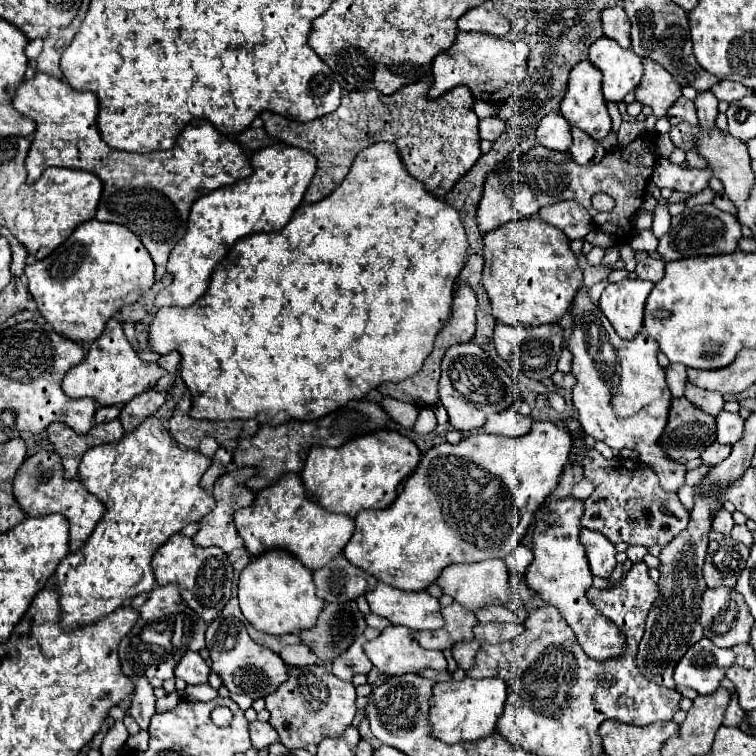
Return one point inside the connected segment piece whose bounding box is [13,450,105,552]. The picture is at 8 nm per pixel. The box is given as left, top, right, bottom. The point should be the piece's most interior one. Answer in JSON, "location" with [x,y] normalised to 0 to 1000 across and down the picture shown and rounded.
{"location":[53,646]}

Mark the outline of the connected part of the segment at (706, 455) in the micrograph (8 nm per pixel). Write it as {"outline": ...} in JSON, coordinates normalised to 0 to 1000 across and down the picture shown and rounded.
{"outline":[[[946,585],[943,590],[933,593],[933,598],[927,601],[927,608],[930,608],[935,616],[948,616],[948,614],[954,614],[964,601],[967,601],[967,590],[956,590],[956,587]]]}

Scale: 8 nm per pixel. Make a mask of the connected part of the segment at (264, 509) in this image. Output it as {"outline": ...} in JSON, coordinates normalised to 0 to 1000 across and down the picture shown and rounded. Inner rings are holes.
{"outline":[[[380,627],[361,643],[345,648],[332,669],[313,675],[311,696],[324,717],[324,728],[332,735],[345,735],[361,725],[380,728],[411,757],[422,754],[451,733],[470,701],[470,690],[462,683],[433,677],[409,661],[396,627]]]}

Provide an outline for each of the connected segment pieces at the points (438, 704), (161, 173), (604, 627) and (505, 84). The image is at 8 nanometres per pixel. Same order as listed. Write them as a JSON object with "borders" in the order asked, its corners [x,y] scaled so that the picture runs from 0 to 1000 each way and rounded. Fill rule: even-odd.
{"borders":[[[[615,897],[610,902],[581,902],[573,913],[573,939],[567,942],[567,960],[573,974],[586,976],[586,981],[631,981],[655,966],[657,950],[665,944],[665,931],[671,923],[671,907],[663,897]]],[[[52,95],[44,106],[33,106],[22,116],[17,140],[49,164],[46,183],[33,212],[38,228],[36,241],[44,243],[57,225],[67,220],[107,222],[128,230],[136,241],[136,259],[126,288],[171,302],[187,315],[189,325],[205,344],[218,341],[224,336],[224,325],[202,320],[221,323],[224,315],[239,315],[247,304],[250,278],[269,254],[308,243],[335,228],[332,206],[274,159],[250,164],[226,198],[176,204],[144,196],[134,185],[128,169],[128,127],[120,122],[104,122],[65,98]]],[[[758,656],[750,659],[729,659],[708,677],[708,704],[705,704],[705,746],[700,749],[694,767],[697,772],[724,796],[742,807],[750,825],[763,839],[774,865],[790,876],[821,870],[829,857],[827,839],[811,828],[806,817],[800,817],[776,791],[776,778],[784,772],[784,762],[776,746],[776,735],[771,720],[766,714],[769,706],[769,683],[771,683],[771,661]]],[[[604,42],[602,58],[573,79],[573,114],[567,116],[567,130],[578,130],[612,111],[626,122],[628,132],[668,132],[694,106],[697,79],[700,61],[694,56],[676,56],[671,50],[657,50],[639,42]]]]}

